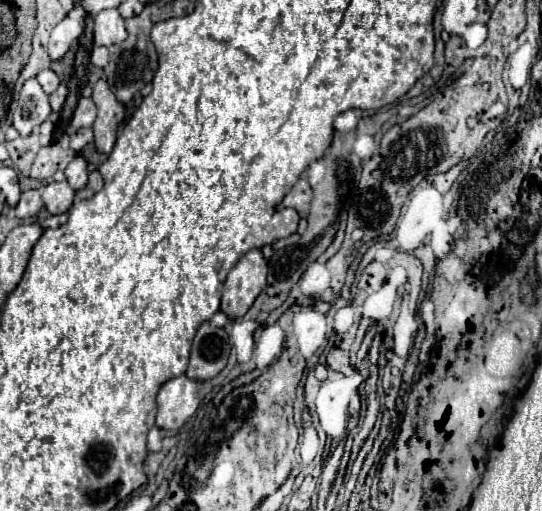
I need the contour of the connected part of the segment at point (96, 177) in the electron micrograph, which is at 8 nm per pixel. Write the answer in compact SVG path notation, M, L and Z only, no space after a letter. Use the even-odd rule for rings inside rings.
M94 170L94 172L90 172L90 176L88 176L88 184L86 184L86 188L78 190L76 194L78 194L80 198L90 198L90 196L94 196L102 186L104 186L102 174L100 174L98 170Z

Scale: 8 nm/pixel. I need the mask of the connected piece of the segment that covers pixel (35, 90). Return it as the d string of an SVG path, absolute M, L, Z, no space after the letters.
M30 78L24 82L24 88L20 92L18 108L14 112L14 128L22 134L28 136L36 126L40 126L48 116L52 108L48 102L48 94L42 90L36 78Z

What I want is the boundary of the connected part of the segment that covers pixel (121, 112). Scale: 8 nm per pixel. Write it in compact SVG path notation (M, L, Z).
M98 80L92 92L92 100L98 108L98 116L94 122L94 142L98 152L110 154L116 144L116 130L124 122L126 110L124 104L116 100L116 96L110 92L106 80Z

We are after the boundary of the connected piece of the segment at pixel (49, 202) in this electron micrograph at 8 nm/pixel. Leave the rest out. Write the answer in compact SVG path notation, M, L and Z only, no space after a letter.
M48 182L42 188L42 200L44 206L50 214L64 214L74 200L74 190L70 188L70 184L64 182Z

